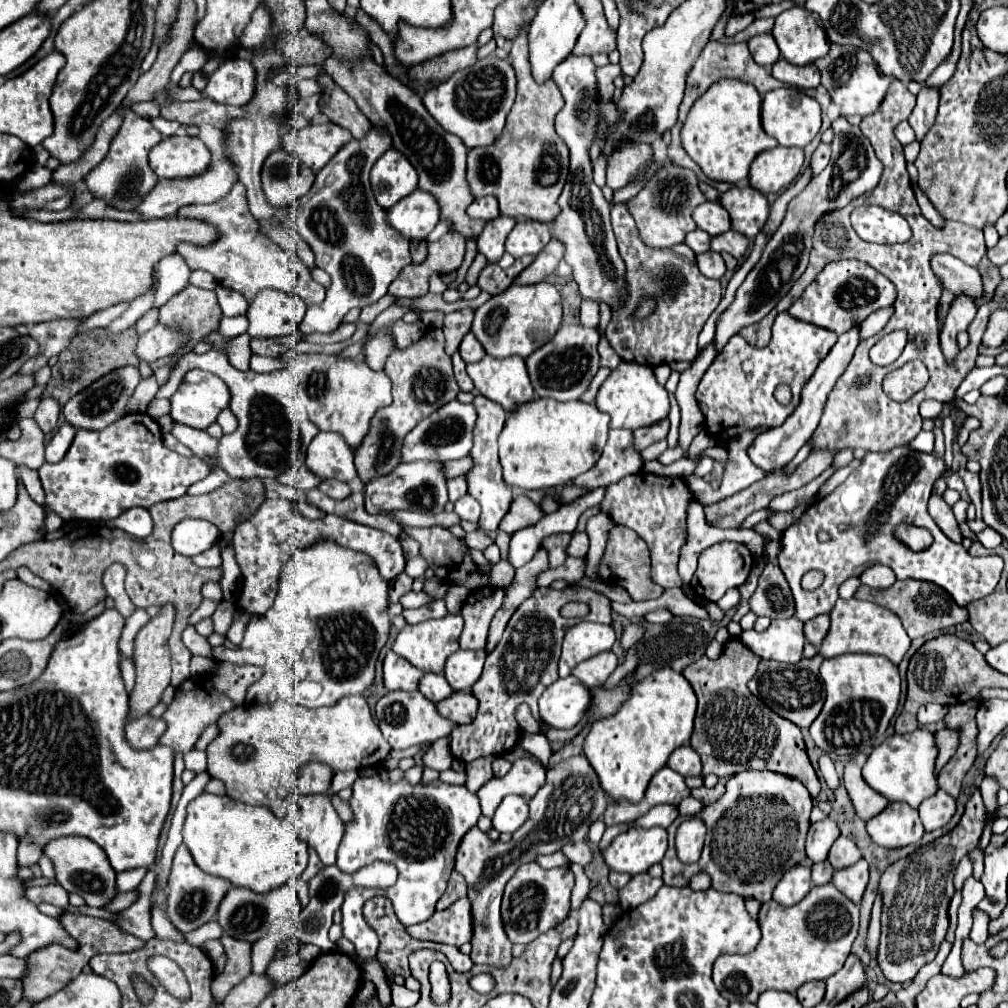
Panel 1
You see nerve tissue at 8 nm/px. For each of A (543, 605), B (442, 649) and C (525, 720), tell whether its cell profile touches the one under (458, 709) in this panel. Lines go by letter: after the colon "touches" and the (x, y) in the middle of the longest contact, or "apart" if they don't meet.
A: touches (476, 711)
B: apart
C: apart

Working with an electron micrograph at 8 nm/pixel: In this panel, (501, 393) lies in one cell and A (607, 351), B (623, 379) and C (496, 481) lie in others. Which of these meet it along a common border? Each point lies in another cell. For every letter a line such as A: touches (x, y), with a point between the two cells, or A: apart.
A: apart
B: apart
C: touches (494, 401)

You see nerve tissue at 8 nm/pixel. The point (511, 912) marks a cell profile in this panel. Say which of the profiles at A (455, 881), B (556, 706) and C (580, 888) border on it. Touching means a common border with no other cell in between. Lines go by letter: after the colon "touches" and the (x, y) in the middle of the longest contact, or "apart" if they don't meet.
A: apart
B: apart
C: touches (572, 889)

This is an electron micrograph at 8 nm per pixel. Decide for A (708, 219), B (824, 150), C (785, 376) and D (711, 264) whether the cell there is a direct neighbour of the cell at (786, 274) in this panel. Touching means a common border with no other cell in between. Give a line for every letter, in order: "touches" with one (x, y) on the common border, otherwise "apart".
A: apart
B: touches (829, 161)
C: touches (726, 341)
D: apart

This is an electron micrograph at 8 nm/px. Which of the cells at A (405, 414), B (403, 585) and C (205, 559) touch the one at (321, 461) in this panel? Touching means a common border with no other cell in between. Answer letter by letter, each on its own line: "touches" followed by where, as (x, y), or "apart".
A: touches (354, 463)
B: apart
C: apart

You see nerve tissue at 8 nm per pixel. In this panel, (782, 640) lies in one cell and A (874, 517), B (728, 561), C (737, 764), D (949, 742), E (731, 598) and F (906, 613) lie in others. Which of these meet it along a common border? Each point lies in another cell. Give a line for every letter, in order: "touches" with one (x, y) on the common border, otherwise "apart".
A: touches (798, 618)
B: apart
C: touches (749, 648)
D: apart
E: apart
F: apart

